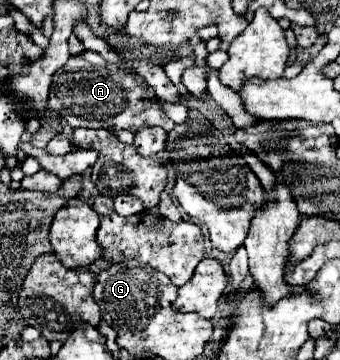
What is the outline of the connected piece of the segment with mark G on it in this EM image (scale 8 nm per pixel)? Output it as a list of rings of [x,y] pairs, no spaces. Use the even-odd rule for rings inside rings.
[[[128,260],[102,270],[96,276],[96,286],[92,294],[100,306],[102,318],[116,332],[138,332],[138,328],[146,328],[146,324],[150,324],[150,316],[154,316],[158,308],[166,308],[166,304],[172,304],[176,300],[176,286],[166,274],[150,268],[148,264]]]

